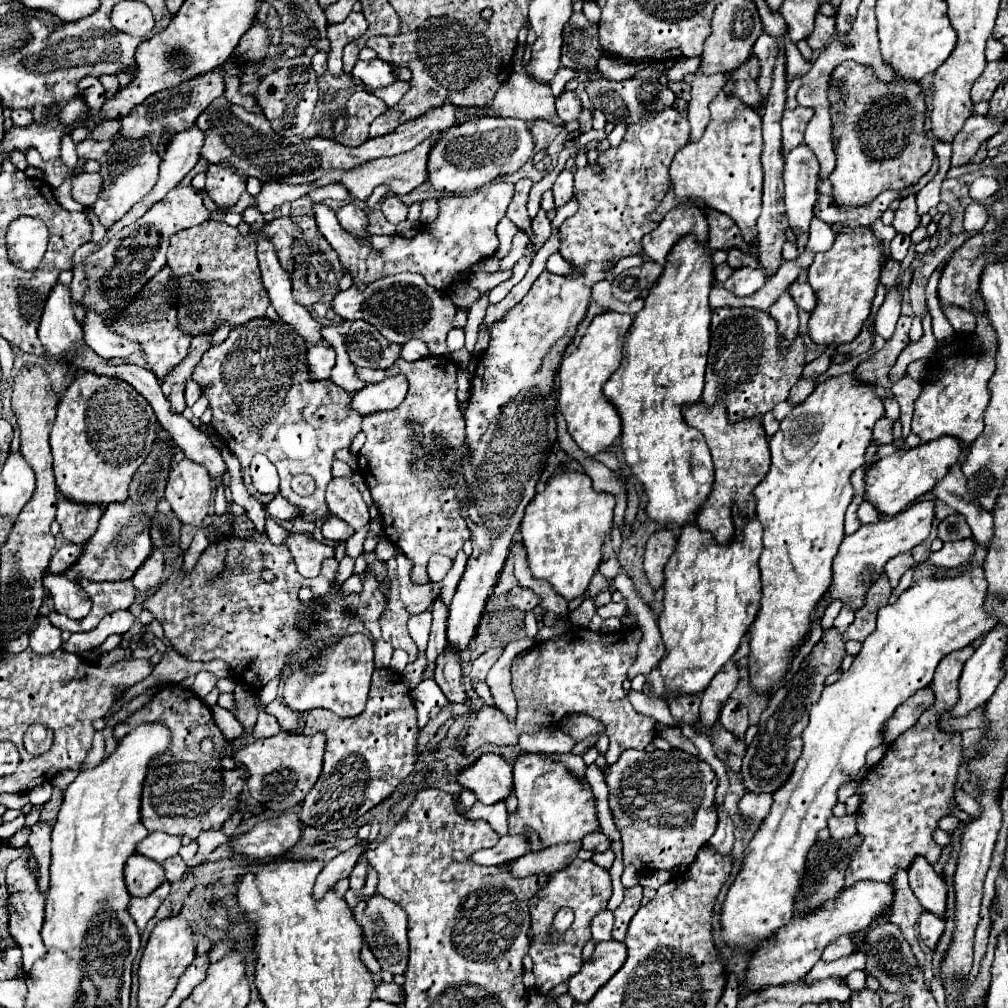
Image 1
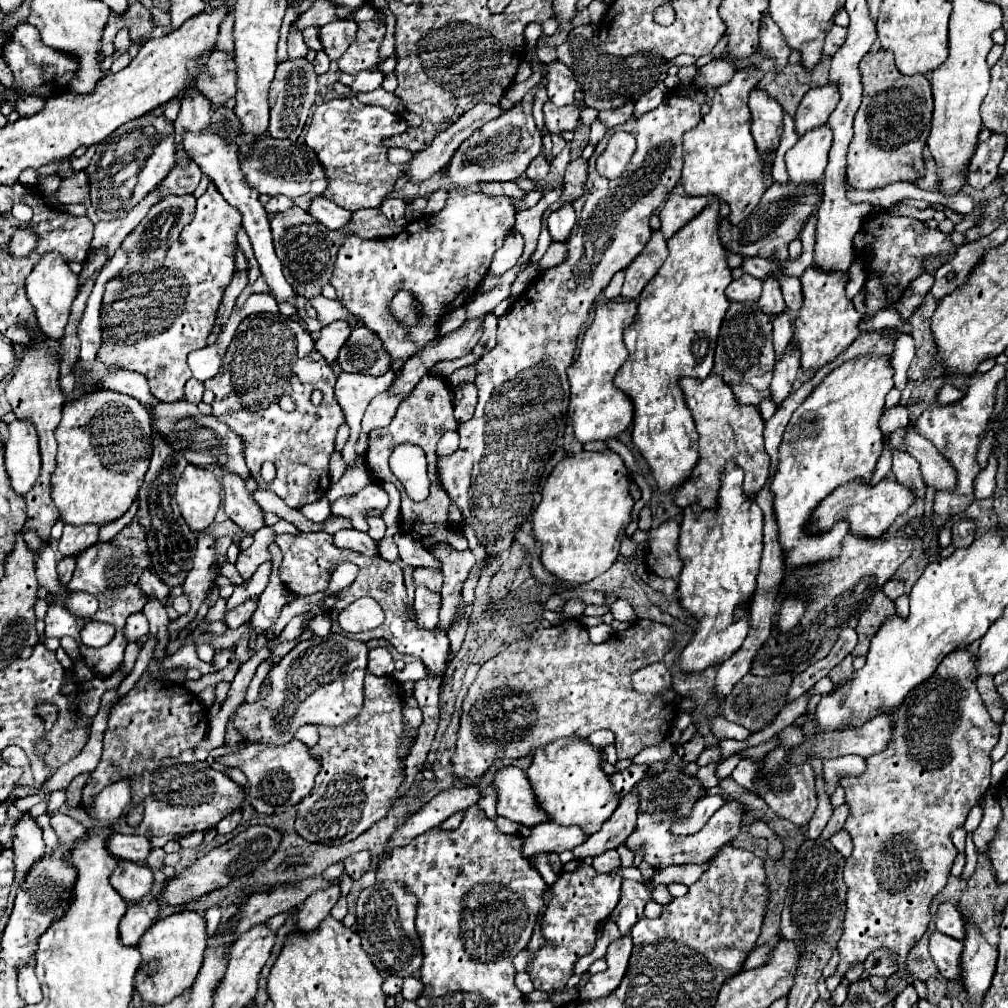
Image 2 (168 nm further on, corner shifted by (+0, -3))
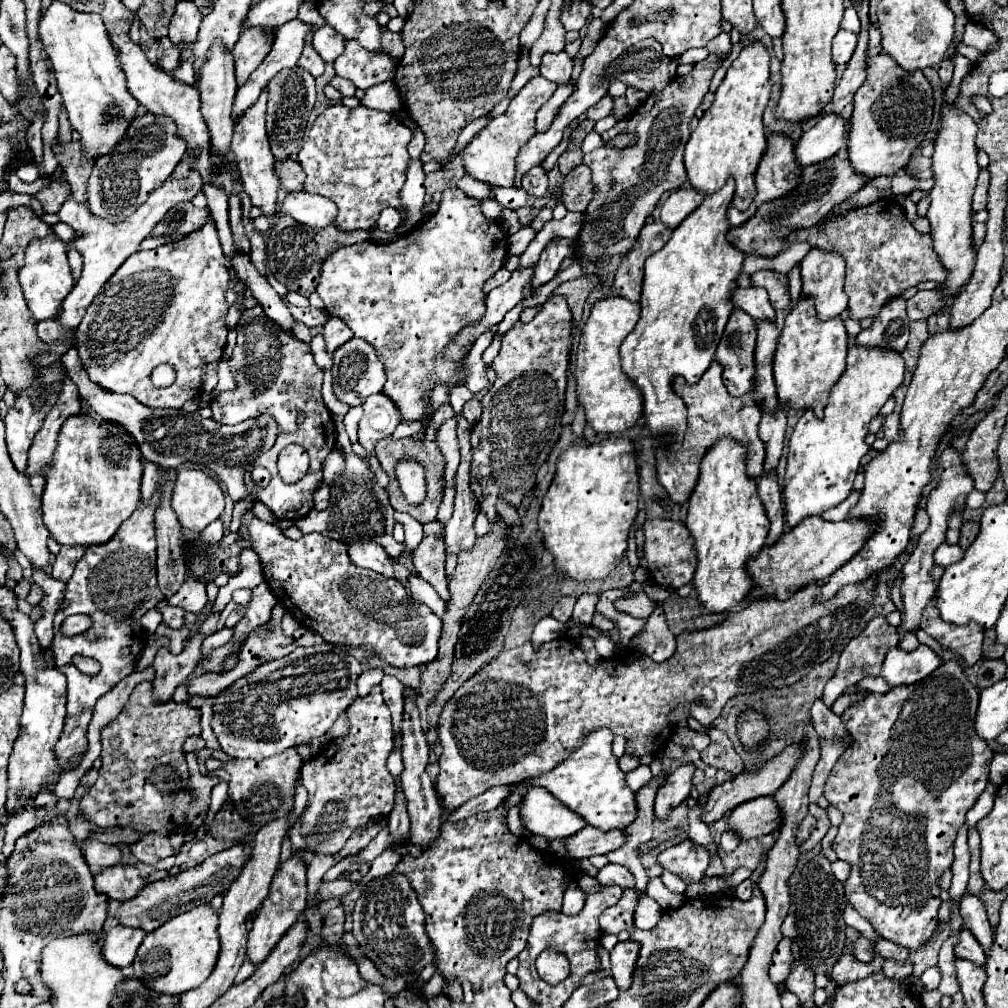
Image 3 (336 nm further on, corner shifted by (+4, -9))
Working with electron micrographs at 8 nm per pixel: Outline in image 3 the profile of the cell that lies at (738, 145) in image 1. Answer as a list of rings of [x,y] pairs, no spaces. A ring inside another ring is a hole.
[[[754,41],[742,49],[738,59],[728,67],[724,81],[716,89],[716,99],[712,107],[702,115],[698,127],[692,131],[684,165],[688,171],[688,181],[692,187],[714,193],[718,191],[728,177],[736,181],[736,193],[732,205],[740,211],[746,211],[756,195],[754,175],[760,165],[760,159],[766,151],[766,135],[762,125],[762,113],[770,99],[770,55],[760,41]]]

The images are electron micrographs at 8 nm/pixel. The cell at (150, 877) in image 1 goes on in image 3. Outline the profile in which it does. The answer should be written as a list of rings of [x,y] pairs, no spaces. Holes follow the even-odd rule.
[[[116,865],[116,867],[106,867],[100,869],[94,875],[94,887],[98,893],[106,895],[108,899],[116,899],[116,901],[128,901],[134,899],[142,887],[144,887],[144,879],[140,877],[138,869],[134,865]]]

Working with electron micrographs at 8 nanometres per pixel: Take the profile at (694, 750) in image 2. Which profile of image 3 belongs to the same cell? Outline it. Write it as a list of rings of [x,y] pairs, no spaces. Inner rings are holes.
[[[682,765],[672,775],[666,777],[664,785],[660,785],[656,793],[654,803],[656,819],[666,819],[672,809],[676,809],[680,803],[686,801],[692,787],[692,773],[694,773],[692,765]]]

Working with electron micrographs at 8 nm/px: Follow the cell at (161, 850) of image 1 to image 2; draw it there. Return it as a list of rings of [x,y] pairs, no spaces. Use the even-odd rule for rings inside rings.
[[[112,835],[110,843],[106,843],[110,847],[110,851],[114,851],[114,855],[118,855],[120,859],[128,859],[134,863],[146,863],[152,845],[146,837],[140,835]]]

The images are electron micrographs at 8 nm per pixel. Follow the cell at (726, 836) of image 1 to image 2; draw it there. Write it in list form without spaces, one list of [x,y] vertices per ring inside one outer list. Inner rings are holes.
[[[704,795],[698,803],[695,803],[690,815],[671,827],[675,835],[691,835],[698,832],[706,821],[716,812],[716,809],[724,807],[726,799],[722,795]]]

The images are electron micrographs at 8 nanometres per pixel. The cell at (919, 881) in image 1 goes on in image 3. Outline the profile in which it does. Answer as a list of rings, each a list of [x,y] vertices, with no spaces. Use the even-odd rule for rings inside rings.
[[[966,929],[962,931],[962,943],[958,945],[958,957],[960,959],[968,959],[968,961],[972,961],[978,967],[984,967],[984,963],[986,963],[984,949],[978,945],[976,937],[970,931],[966,931]]]

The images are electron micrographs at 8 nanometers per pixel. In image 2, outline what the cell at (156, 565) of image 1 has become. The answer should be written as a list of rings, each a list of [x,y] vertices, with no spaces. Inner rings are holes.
[[[148,597],[148,601],[146,601],[142,613],[146,615],[146,619],[148,619],[148,623],[150,623],[150,635],[154,635],[154,637],[158,639],[156,657],[160,659],[160,657],[166,655],[166,653],[164,653],[164,647],[166,647],[166,643],[168,643],[168,639],[170,639],[170,635],[168,635],[168,631],[166,631],[166,625],[168,625],[170,619],[168,619],[168,615],[166,615],[164,605],[162,605],[156,597]]]

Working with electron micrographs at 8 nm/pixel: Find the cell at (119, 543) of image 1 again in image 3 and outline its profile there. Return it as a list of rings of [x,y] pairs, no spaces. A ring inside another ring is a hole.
[[[166,601],[158,603],[158,609],[164,617],[164,623],[170,627],[170,629],[180,629],[184,625],[184,611],[178,609],[178,607],[168,607]]]

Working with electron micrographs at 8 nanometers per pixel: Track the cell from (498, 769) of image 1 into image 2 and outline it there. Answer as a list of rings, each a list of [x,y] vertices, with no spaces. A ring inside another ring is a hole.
[[[514,765],[498,769],[492,777],[492,787],[498,795],[498,815],[526,827],[548,821],[544,811],[538,811],[534,807],[534,793],[530,791],[530,783],[526,783],[526,773],[522,769]]]

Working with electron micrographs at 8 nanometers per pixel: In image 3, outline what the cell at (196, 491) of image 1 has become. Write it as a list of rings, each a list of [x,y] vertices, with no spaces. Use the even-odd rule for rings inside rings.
[[[182,469],[172,491],[172,509],[184,529],[200,533],[222,515],[224,493],[210,475],[198,469]]]

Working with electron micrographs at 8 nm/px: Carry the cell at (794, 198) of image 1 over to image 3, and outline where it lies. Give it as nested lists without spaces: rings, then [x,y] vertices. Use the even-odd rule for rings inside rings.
[[[836,113],[822,115],[820,121],[808,129],[796,143],[796,159],[802,167],[814,165],[836,155],[848,139],[850,123]]]

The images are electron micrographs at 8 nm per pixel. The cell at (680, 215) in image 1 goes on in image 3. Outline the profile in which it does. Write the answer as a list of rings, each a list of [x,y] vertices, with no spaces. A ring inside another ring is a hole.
[[[682,187],[674,191],[662,205],[662,211],[660,211],[662,223],[672,225],[672,229],[678,227],[680,221],[684,221],[702,203],[702,199],[704,199],[704,193],[694,187]]]

